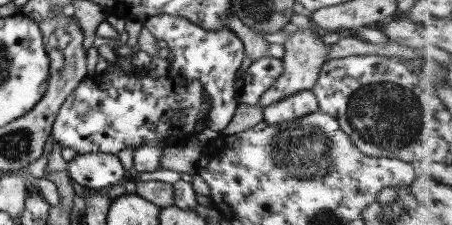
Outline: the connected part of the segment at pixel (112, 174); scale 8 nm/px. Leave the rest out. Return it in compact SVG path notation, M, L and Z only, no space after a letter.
M101 152L76 154L66 163L66 173L78 187L107 189L125 175L123 165L115 154Z

